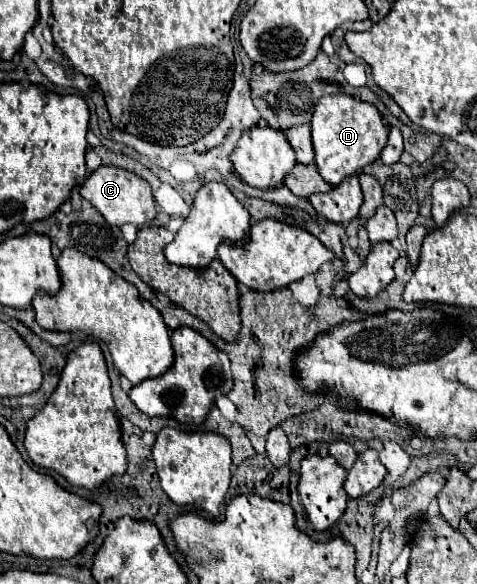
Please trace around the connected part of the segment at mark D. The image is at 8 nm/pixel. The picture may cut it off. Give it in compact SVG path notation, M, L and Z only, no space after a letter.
M347 94L323 96L315 106L311 120L311 138L315 148L315 164L319 174L331 184L337 186L343 178L361 174L361 170L375 162L381 150L387 146L387 126L381 122L381 116L375 106L355 100Z

